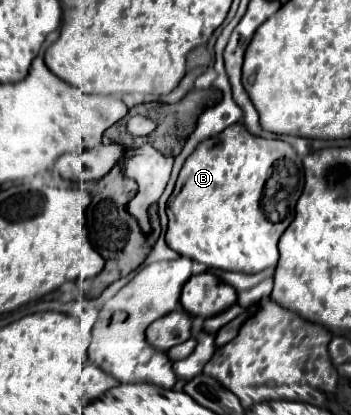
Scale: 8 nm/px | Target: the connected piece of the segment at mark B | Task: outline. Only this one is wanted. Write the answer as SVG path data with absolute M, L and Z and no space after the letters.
M233 124L225 128L217 138L201 142L197 150L185 160L175 190L167 202L167 246L177 250L181 256L187 256L191 260L203 262L209 268L219 270L255 274L265 268L277 266L277 242L289 226L287 216L291 216L293 222L295 204L303 190L299 160L301 158L287 142L253 136L243 124Z

